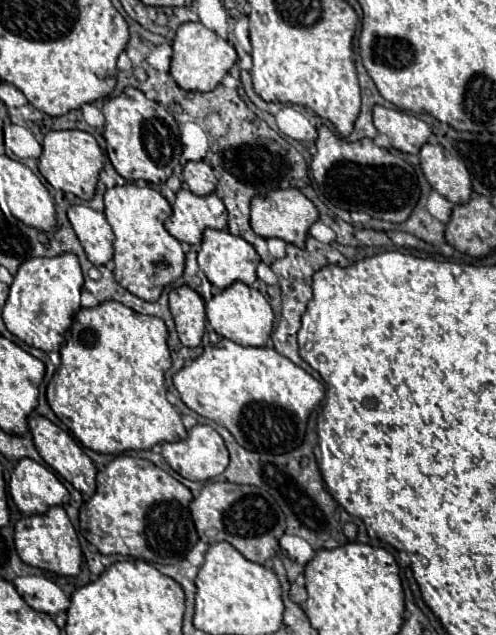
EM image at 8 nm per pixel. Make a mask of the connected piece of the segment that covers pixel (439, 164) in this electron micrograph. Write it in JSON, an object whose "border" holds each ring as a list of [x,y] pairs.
{"border":[[[425,144],[419,152],[421,170],[441,196],[453,204],[465,204],[471,198],[471,178],[461,160],[451,156],[441,144]]]}

